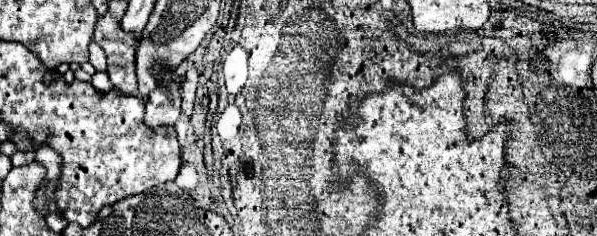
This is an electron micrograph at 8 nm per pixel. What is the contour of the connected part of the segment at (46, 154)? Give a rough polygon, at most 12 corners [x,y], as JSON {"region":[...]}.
{"region":[[49,146],[36,151],[36,161],[48,167],[48,179],[62,173],[62,155]]}

